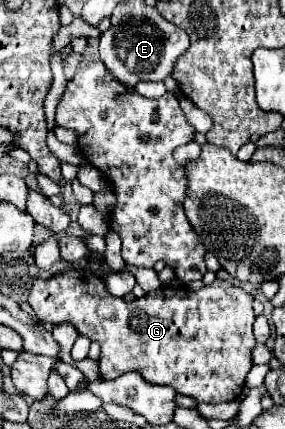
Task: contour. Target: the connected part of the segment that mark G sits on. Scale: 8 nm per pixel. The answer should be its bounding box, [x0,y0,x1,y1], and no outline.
[28,270,256,404]

